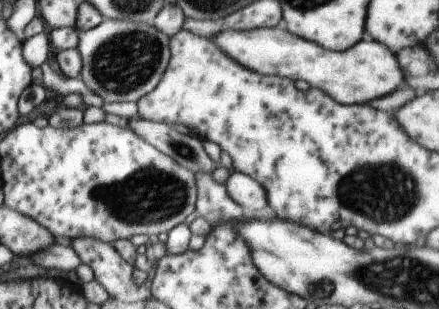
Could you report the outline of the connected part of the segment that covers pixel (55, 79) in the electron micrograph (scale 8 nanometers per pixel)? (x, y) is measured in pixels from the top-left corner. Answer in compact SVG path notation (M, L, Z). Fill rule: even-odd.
M46 62L41 67L43 72L43 84L48 96L54 98L62 98L68 94L80 94L84 100L86 100L88 106L95 106L101 108L104 102L93 92L83 84L83 81L79 76L70 79L69 77L59 77L49 67L49 62Z

